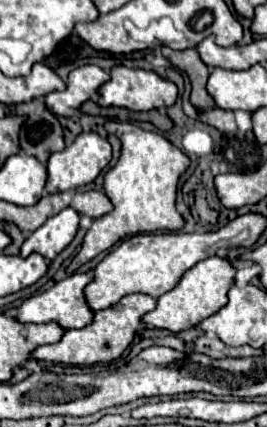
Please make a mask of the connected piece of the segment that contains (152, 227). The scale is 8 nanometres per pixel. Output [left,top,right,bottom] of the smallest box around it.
[73,121,189,269]

